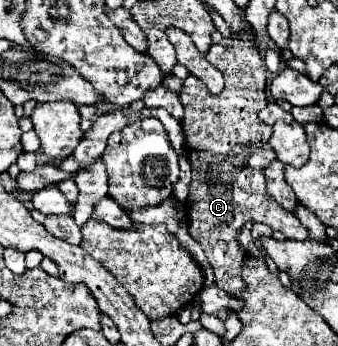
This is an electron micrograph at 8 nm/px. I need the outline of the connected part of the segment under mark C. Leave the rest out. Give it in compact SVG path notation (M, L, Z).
M223 39L209 47L207 61L223 73L225 89L219 95L213 95L201 79L187 77L183 81L183 91L179 93L185 109L181 125L193 169L185 209L189 211L189 229L193 231L193 237L201 243L205 255L213 263L217 287L225 293L241 295L247 289L247 283L241 281L243 255L235 253L237 235L247 221L267 223L273 231L281 231L287 239L297 241L305 241L309 231L301 227L295 213L281 209L281 205L277 205L265 191L263 169L275 161L275 153L269 147L271 127L259 119L259 111L267 107L267 69L261 51L249 41Z

